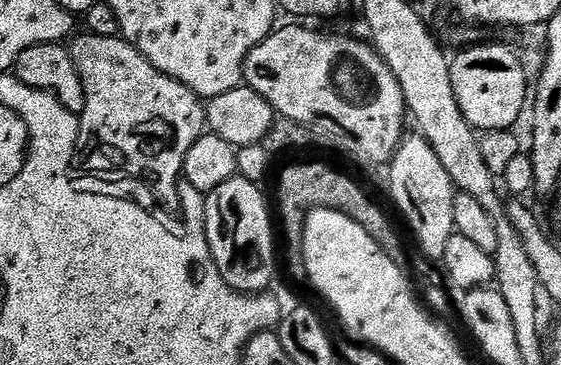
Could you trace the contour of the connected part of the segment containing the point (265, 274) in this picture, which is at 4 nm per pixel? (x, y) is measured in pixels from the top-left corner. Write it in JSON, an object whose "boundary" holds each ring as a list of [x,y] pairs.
{"boundary":[[[235,177],[229,179],[224,183],[224,185],[220,185],[212,192],[209,192],[205,196],[206,200],[206,236],[208,237],[208,245],[210,246],[210,252],[212,253],[212,257],[214,258],[214,264],[216,265],[216,269],[220,269],[220,277],[224,277],[224,281],[231,287],[234,291],[240,291],[244,295],[256,295],[259,293],[266,293],[271,290],[270,282],[274,279],[274,231],[276,235],[276,227],[270,224],[270,211],[272,215],[272,207],[266,204],[266,199],[262,196],[263,188],[259,186],[257,183],[253,183],[252,181],[248,181],[247,179],[243,179],[241,177]]]}

